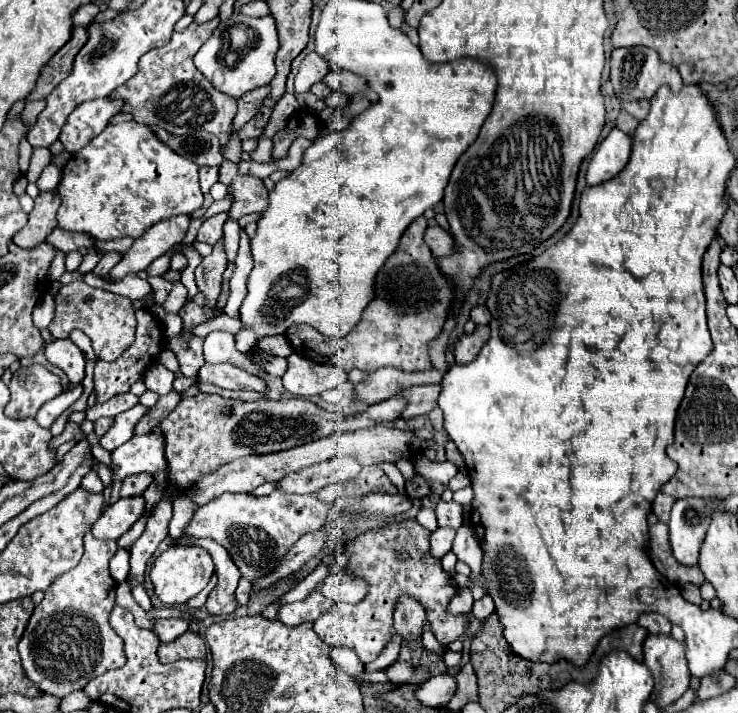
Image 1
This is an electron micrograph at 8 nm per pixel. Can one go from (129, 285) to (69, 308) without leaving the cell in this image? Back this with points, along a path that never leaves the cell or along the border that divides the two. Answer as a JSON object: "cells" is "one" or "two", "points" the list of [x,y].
{"cells":"two","points":[[85,283],[93,289],[106,289],[114,294],[130,298],[134,303]]}

